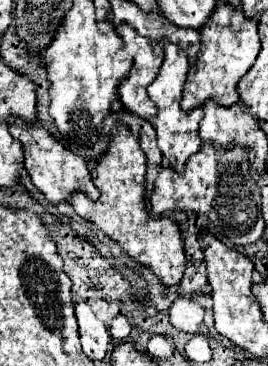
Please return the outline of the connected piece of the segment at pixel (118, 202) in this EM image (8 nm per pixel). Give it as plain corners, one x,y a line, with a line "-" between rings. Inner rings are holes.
115,126
111,130
111,142
103,156
97,158
93,182
101,192
99,200
89,200
81,192
73,192
71,206
75,212
107,232
121,248
141,264
147,264
165,286
181,282
185,272
185,254
181,230
171,218
153,218
145,204
145,154
139,148
139,140
127,126

